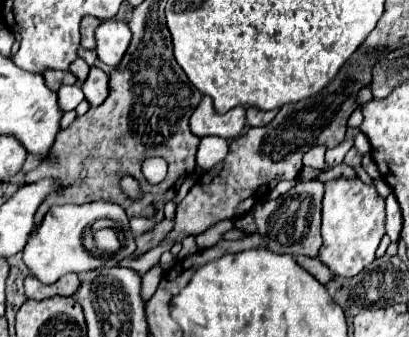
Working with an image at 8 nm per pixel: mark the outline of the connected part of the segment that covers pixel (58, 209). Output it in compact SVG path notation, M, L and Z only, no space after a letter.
M99 201L99 203L87 203L87 205L53 205L45 213L43 221L35 227L35 231L27 239L27 245L23 249L23 261L25 261L25 265L45 285L55 283L61 275L71 273L71 271L85 273L85 271L101 267L107 257L93 255L93 253L89 253L83 247L83 231L87 227L91 227L93 221L103 219L103 217L113 219L113 221L117 221L121 225L121 229L125 233L125 247L121 247L121 259L129 257L135 251L135 241L133 241L133 235L131 235L131 229L129 229L129 219L127 219L125 211L117 203Z

